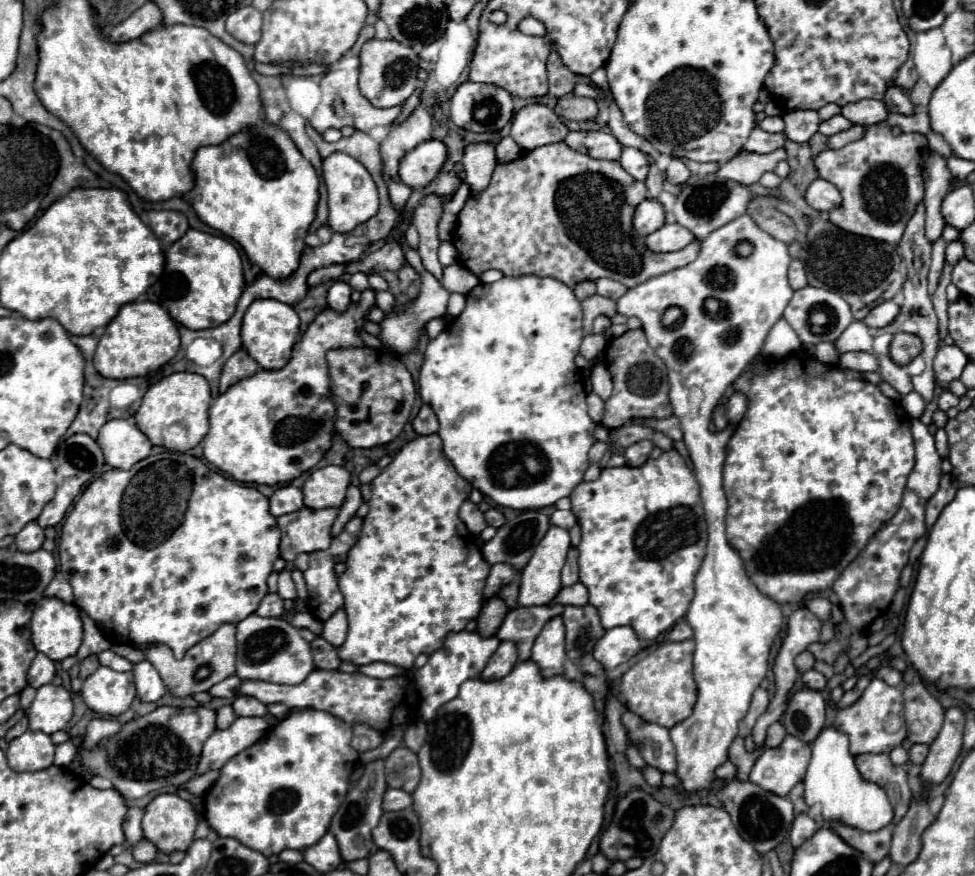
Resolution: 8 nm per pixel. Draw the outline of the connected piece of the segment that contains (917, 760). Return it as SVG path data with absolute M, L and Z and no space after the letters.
M913 745L911 751L909 751L909 761L915 763L915 765L921 765L927 757L927 751L929 751L927 745Z

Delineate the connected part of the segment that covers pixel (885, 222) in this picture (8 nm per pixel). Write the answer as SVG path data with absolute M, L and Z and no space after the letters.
M877 123L867 129L863 139L847 143L841 149L821 151L819 157L815 159L819 177L825 181L831 181L843 195L843 203L835 211L829 211L829 221L847 233L883 241L889 245L897 245L901 241L905 225L911 219L917 203L923 201L923 177L919 169L919 155L923 147L927 147L925 135L901 133L895 137L891 133L891 127L887 127L885 123Z

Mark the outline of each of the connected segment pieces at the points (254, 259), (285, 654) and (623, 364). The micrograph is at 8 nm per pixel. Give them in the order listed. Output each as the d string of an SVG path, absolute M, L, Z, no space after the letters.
M259 121L255 127L229 137L221 145L207 145L197 149L193 159L193 171L195 171L195 187L189 193L189 197L199 219L209 227L221 231L223 235L231 237L233 241L237 241L243 247L249 263L261 267L265 275L277 281L289 279L297 271L301 257L307 251L305 237L315 219L319 201L317 173L311 167L311 163L303 159L291 137L285 131L277 129L275 125Z
M255 613L237 625L237 675L247 681L269 681L281 685L297 685L315 669L311 645L285 619L265 619Z
M641 329L627 331L621 337L609 341L605 351L605 363L615 383L613 395L605 401L605 415L601 419L601 425L605 429L623 427L633 417L667 419L673 415L673 407L669 403L667 365L649 347L645 333Z

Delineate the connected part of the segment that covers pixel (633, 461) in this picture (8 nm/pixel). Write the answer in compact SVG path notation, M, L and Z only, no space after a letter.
M639 441L631 447L627 447L627 451L625 451L627 465L629 467L641 467L649 459L651 449L653 449L653 443L647 443L647 441Z

